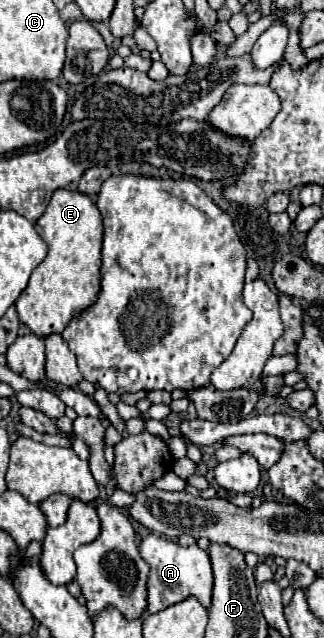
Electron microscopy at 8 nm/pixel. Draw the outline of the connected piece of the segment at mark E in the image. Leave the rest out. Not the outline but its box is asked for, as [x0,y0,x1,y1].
[16,188,102,336]

